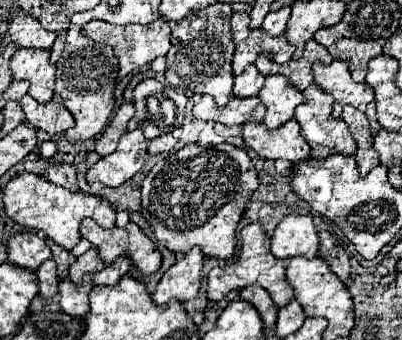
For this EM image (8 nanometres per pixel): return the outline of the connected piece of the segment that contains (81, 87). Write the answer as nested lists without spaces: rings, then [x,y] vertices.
[[[71,24],[69,36],[67,36],[65,50],[61,58],[57,60],[57,72],[55,72],[55,94],[63,98],[63,104],[67,110],[71,110],[75,118],[75,126],[67,130],[67,138],[71,142],[75,140],[87,140],[95,134],[103,132],[103,128],[109,124],[109,116],[115,108],[115,96],[113,90],[117,86],[117,58],[113,54],[111,46],[101,46],[87,38],[83,34],[81,26]]]

